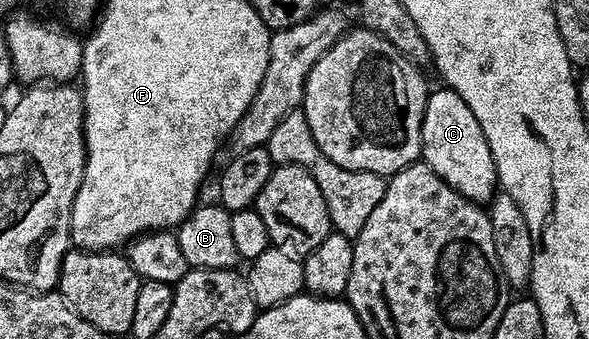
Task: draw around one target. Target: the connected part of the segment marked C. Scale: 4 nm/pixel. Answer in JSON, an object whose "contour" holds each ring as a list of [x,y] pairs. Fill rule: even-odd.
{"contour":[[[431,90],[426,97],[422,118],[421,158],[444,182],[452,185],[456,193],[473,203],[488,205],[494,200],[500,184],[492,149],[488,149],[488,141],[484,137],[484,129],[480,129],[480,121],[472,117],[472,109],[464,105],[456,92],[441,90]]]}

